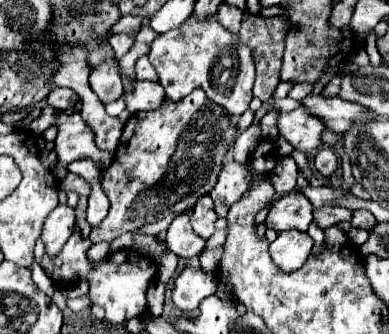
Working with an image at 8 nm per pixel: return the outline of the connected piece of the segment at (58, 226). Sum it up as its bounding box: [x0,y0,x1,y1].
[40,205,74,255]

